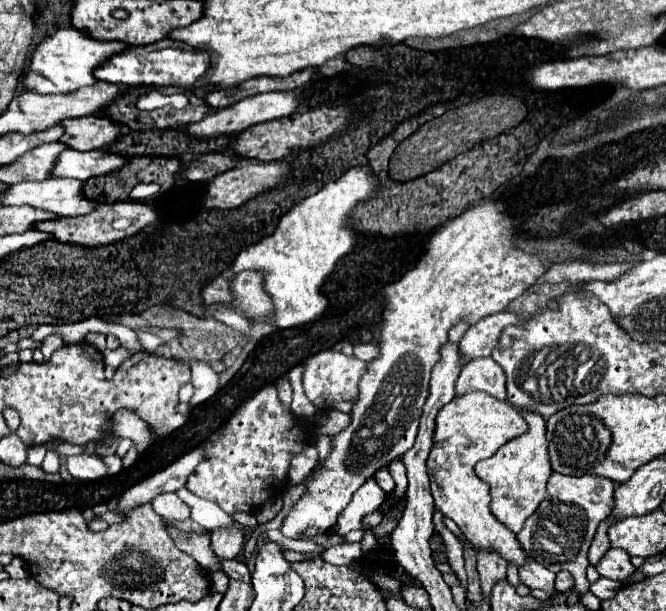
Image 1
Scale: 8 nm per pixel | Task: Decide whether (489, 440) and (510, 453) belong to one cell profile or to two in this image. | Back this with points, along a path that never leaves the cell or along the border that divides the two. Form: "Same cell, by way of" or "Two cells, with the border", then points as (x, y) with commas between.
Two cells, with the border (490, 504), (489, 485), (476, 475), (475, 466), (481, 460), (492, 457), (510, 439), (526, 434), (527, 423), (522, 415), (520, 415), (519, 408)

